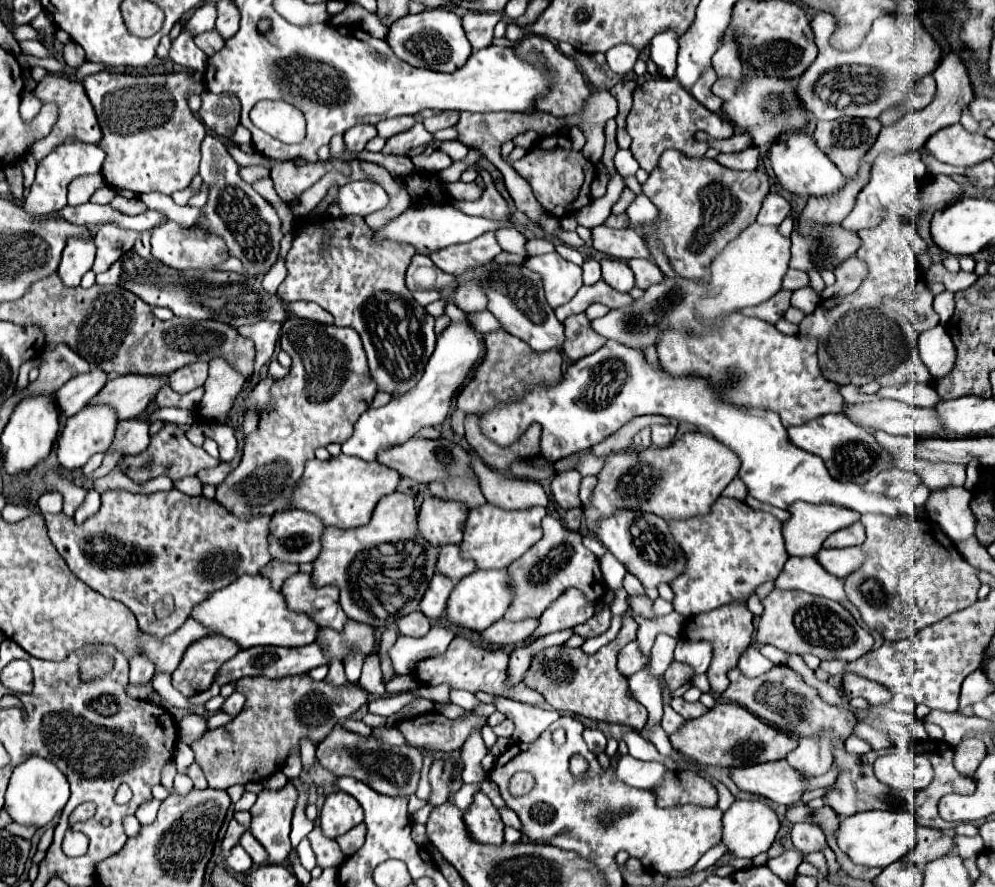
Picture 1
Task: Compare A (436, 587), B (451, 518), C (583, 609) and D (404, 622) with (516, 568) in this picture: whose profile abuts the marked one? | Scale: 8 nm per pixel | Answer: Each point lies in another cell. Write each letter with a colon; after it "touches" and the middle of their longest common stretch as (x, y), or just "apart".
A: apart
B: apart
C: touches (562, 595)
D: apart

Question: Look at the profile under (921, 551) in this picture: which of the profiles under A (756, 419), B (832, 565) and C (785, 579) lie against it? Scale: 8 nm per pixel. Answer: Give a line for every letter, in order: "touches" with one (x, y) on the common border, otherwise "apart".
A: touches (892, 516)
B: touches (860, 564)
C: touches (844, 590)

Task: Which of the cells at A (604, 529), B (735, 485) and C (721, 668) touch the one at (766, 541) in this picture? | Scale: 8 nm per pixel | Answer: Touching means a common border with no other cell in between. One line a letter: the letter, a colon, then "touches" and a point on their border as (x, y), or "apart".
A: touches (682, 551)
B: touches (734, 497)
C: touches (715, 608)

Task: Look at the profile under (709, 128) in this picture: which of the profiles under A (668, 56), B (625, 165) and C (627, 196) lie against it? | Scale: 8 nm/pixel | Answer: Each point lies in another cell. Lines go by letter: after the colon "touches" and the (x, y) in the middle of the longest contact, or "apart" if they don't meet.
A: touches (665, 77)
B: touches (635, 157)
C: apart

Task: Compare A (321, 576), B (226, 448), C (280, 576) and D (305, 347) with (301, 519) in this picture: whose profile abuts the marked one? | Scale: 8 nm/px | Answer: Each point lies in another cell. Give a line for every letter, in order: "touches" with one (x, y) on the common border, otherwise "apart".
A: touches (320, 545)
B: apart
C: touches (285, 562)
D: touches (279, 511)

